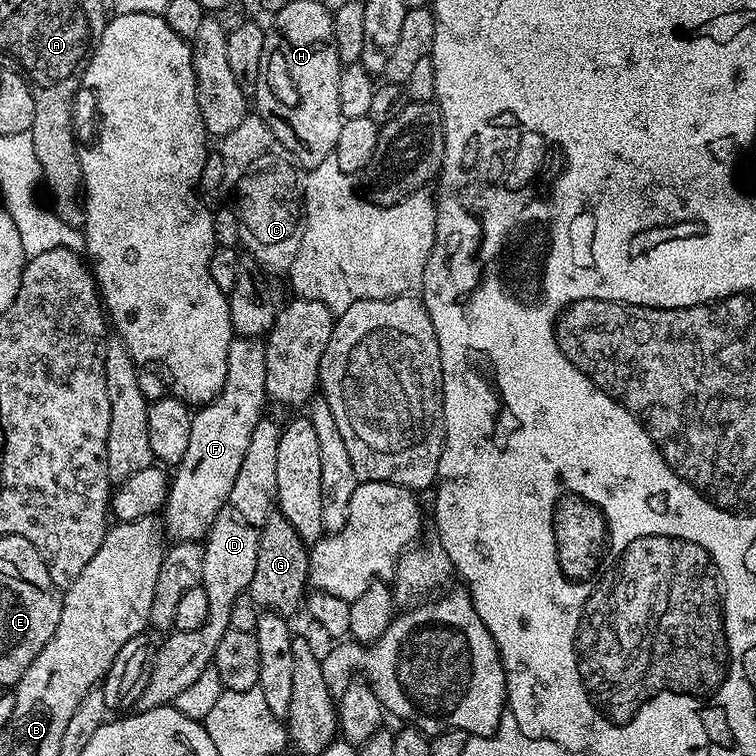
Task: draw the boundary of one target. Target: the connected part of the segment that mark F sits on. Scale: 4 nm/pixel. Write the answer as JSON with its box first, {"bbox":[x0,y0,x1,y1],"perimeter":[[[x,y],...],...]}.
{"bbox":[162,336,267,542],"perimeter":[[[245,336],[233,339],[228,351],[226,382],[220,393],[193,415],[186,454],[182,454],[170,476],[168,500],[162,509],[162,527],[173,541],[200,542],[207,537],[214,518],[218,518],[218,510],[222,510],[226,498],[230,498],[242,458],[246,458],[246,446],[250,446],[250,434],[254,434],[254,426],[258,426],[265,415],[267,400],[263,343]]]}

